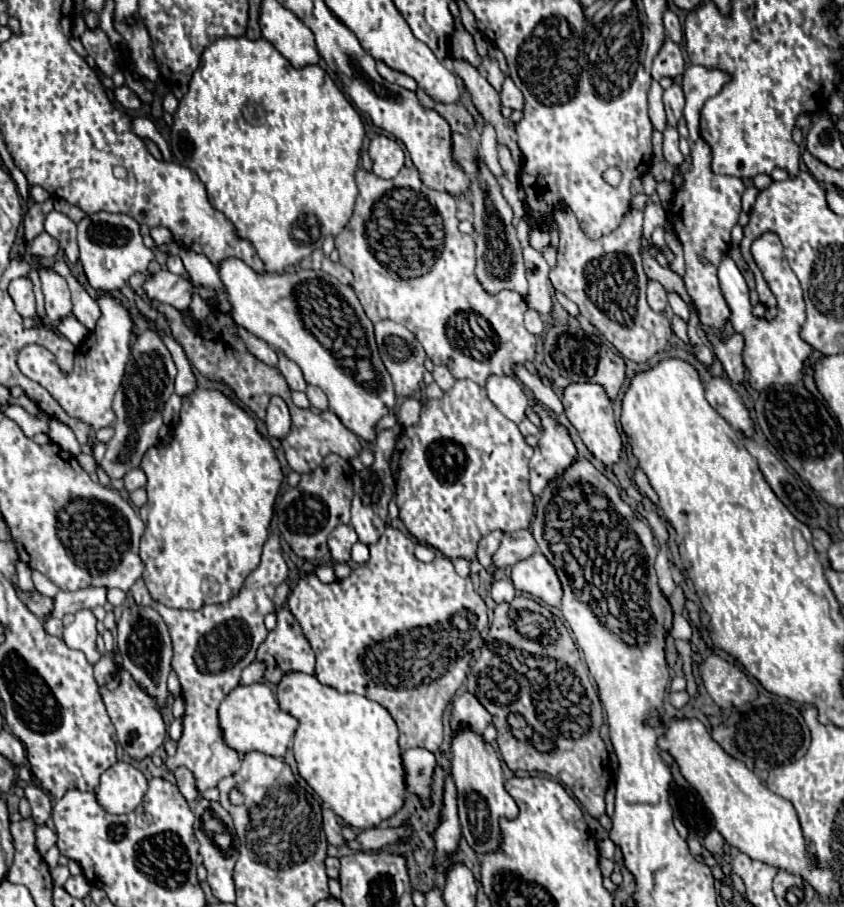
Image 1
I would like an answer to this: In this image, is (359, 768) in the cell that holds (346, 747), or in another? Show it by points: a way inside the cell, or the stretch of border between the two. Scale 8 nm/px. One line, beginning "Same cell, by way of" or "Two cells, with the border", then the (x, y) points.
Same cell, by way of (352, 760)

